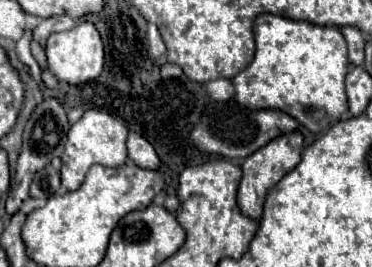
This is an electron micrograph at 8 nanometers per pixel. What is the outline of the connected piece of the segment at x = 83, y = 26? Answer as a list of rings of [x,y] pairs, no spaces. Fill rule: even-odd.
[[[81,21],[71,31],[53,33],[47,39],[45,55],[47,55],[47,63],[49,63],[49,69],[53,71],[53,75],[59,81],[67,81],[71,85],[97,79],[103,73],[103,67],[105,67],[103,41],[101,41],[101,37],[99,37],[99,33],[97,33],[97,29],[95,29],[95,25],[91,21]]]

